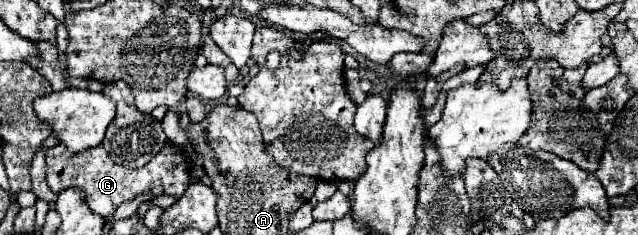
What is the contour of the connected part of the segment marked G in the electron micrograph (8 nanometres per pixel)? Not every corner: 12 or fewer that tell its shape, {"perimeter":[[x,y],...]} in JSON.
{"perimeter":[[172,143],[142,169],[102,145],[46,153],[54,193],[80,187],[106,219],[144,191],[182,197],[188,155]]}

